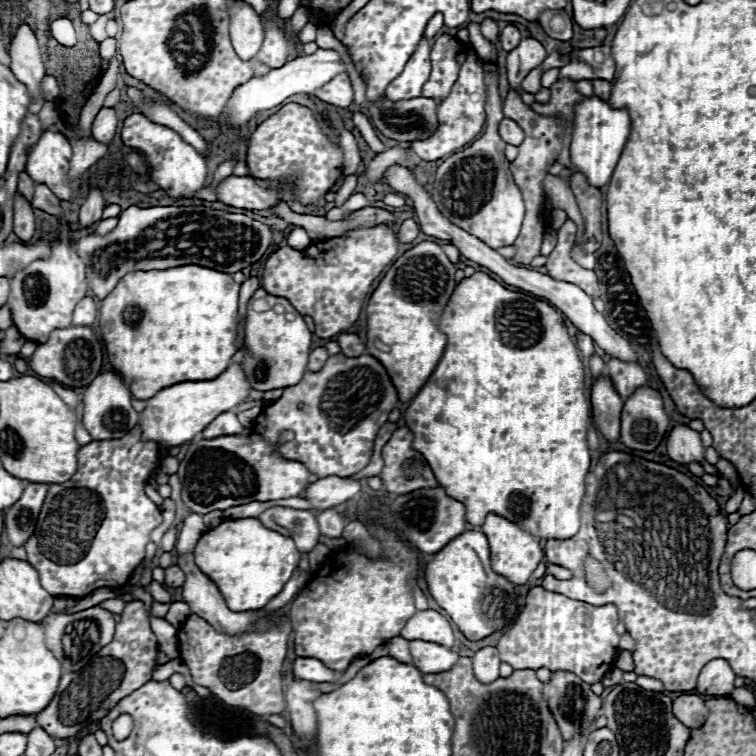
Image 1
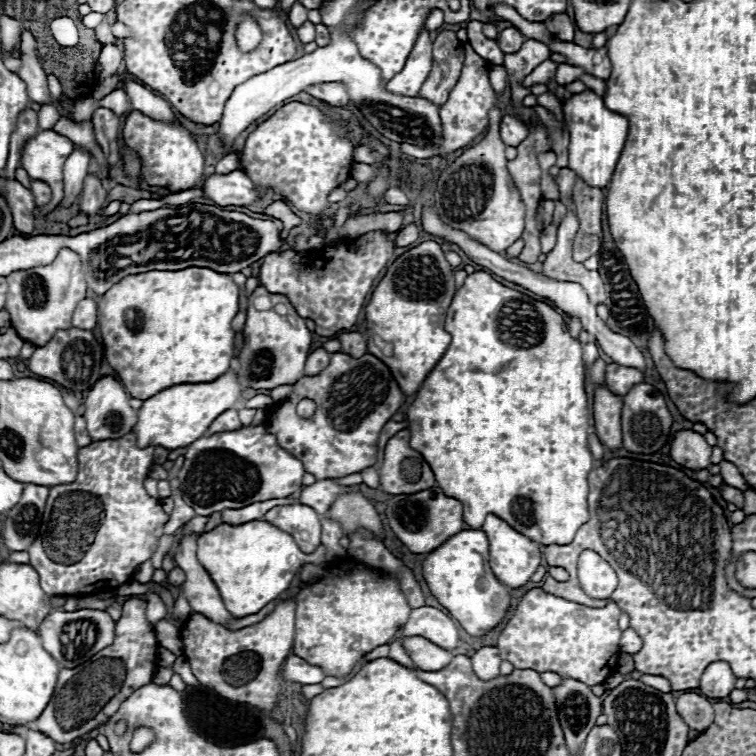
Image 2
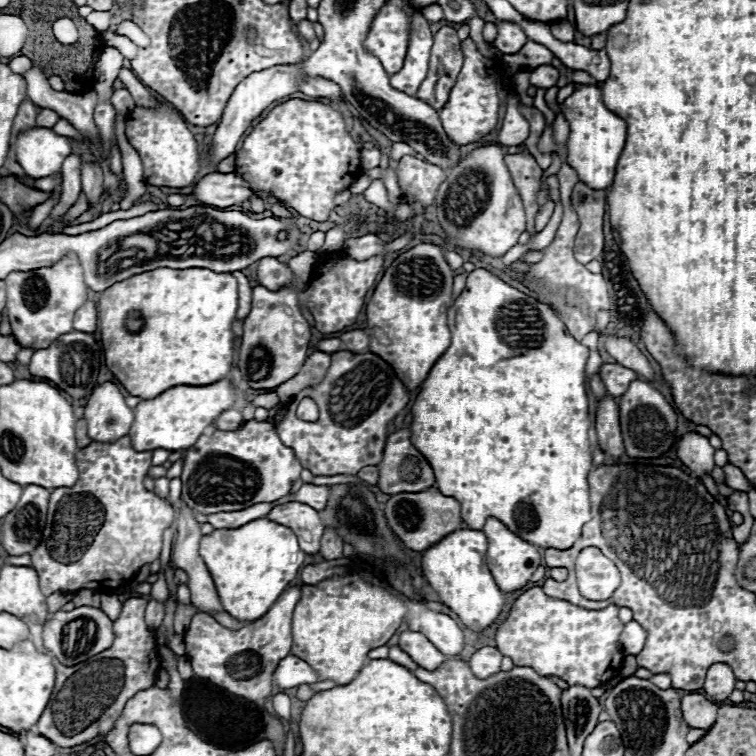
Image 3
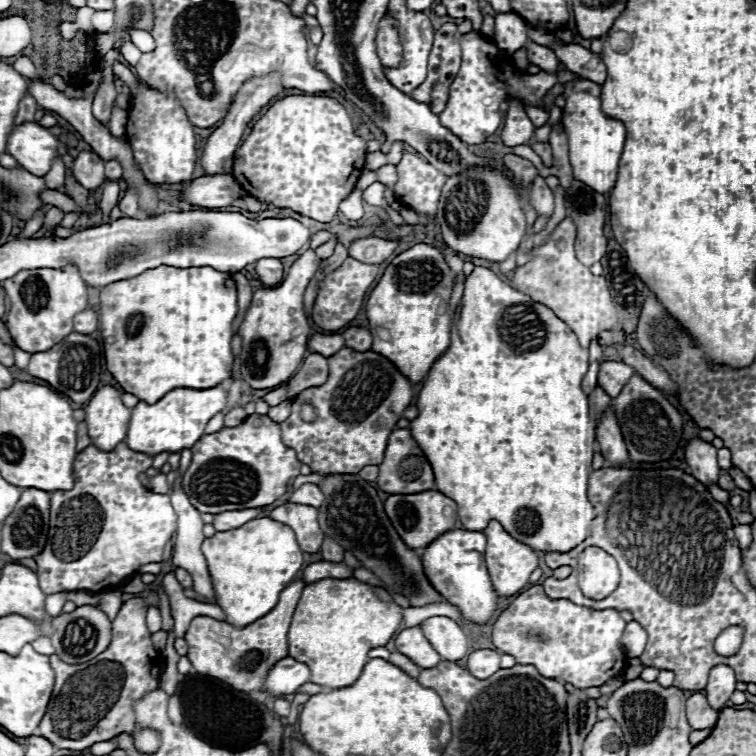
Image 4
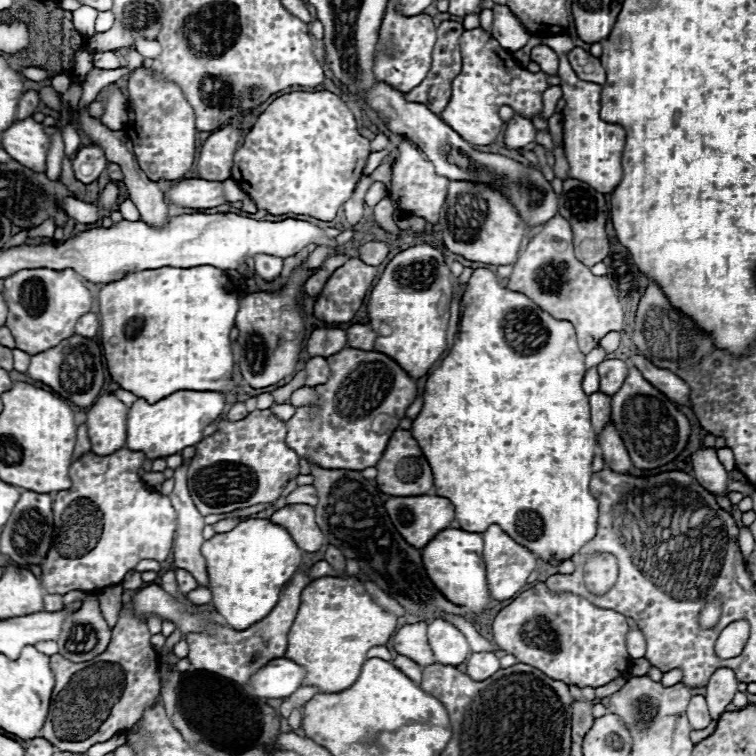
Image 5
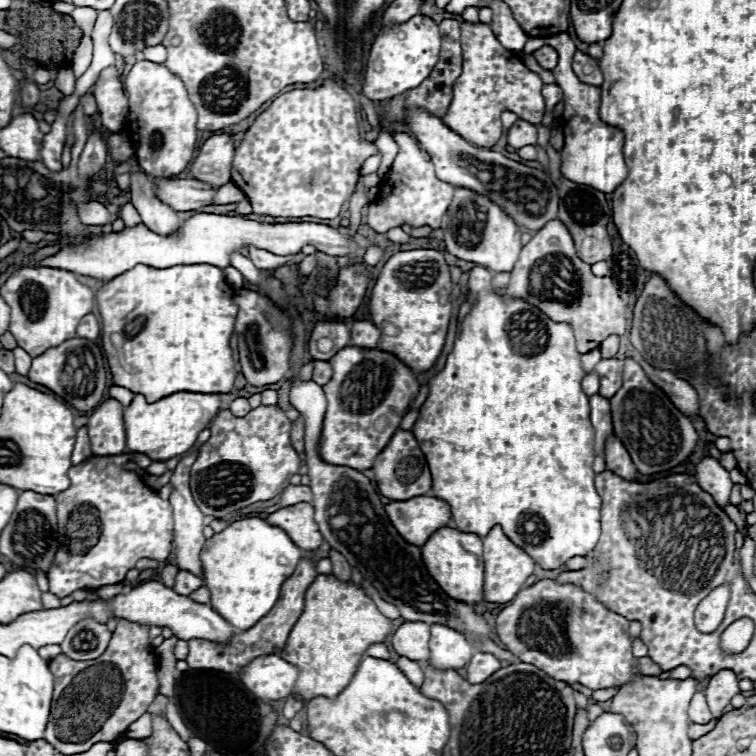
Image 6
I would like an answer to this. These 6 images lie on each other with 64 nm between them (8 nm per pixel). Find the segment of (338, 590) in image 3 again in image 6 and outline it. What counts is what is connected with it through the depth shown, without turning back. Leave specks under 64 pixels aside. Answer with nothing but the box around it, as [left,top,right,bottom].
[280,574,392,700]

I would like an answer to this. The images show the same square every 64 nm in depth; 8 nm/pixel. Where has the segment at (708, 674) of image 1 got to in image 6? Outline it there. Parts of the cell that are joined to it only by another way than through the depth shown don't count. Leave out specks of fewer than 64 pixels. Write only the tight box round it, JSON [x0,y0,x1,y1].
[706,670,740,718]

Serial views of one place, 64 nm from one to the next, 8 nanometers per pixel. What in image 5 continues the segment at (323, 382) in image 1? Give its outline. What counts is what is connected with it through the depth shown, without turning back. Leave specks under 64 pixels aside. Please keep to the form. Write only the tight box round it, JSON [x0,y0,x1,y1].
[286,348,416,470]

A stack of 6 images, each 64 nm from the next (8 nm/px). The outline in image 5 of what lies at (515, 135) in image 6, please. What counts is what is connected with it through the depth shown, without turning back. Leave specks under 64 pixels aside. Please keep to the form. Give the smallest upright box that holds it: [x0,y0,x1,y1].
[504,112,536,148]

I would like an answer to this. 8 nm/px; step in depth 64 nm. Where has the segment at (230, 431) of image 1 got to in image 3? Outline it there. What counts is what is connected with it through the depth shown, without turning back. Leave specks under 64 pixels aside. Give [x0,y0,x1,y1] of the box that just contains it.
[216,408,242,430]

